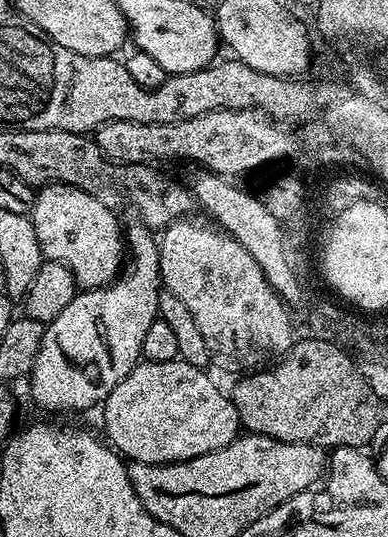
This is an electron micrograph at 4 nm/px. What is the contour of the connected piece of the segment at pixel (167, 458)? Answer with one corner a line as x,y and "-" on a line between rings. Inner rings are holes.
180,358
173,361
161,361
160,363
141,361
107,394
107,398
101,404
103,427
107,430
107,435
105,434
106,442
128,460
136,459
142,463
180,463
186,459
201,457
201,453
213,453
213,449
221,449
225,445
232,443
241,431
239,414
231,403
230,394
226,390
222,391
207,374
208,372
204,368
189,365
184,359

